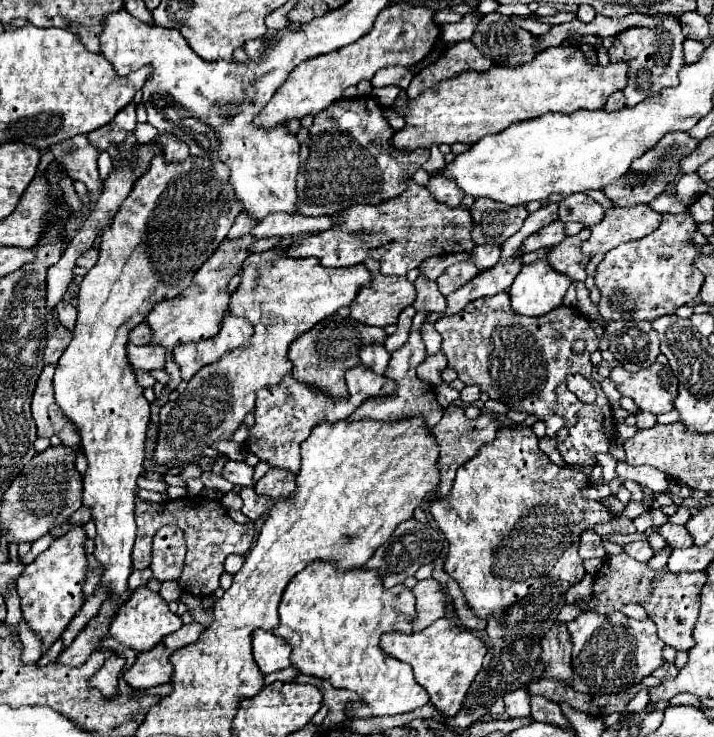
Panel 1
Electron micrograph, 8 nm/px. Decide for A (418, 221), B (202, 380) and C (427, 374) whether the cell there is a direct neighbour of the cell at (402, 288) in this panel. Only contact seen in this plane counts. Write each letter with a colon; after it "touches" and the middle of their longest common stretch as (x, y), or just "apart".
A: touches (392, 275)
B: touches (358, 289)
C: apart

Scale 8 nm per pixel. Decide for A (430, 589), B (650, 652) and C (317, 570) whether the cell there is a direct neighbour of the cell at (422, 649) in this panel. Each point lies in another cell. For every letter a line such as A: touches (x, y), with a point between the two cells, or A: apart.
A: touches (428, 625)
B: apart
C: touches (402, 661)

